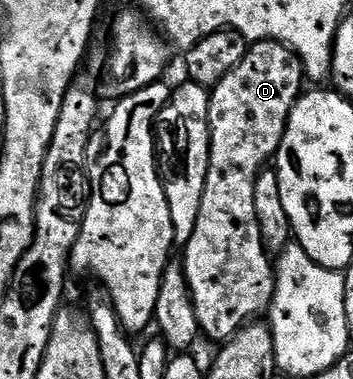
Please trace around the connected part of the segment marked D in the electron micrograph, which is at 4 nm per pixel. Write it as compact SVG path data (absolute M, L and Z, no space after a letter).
M277 41L249 44L246 55L226 79L211 86L208 98L208 130L210 131L210 163L206 171L206 187L202 191L202 211L194 235L183 246L182 260L186 283L198 315L200 332L205 338L223 343L239 329L267 314L276 290L274 261L262 243L258 214L254 211L254 183L258 175L275 158L286 131L286 123L294 103L306 85L306 74L300 56Z

